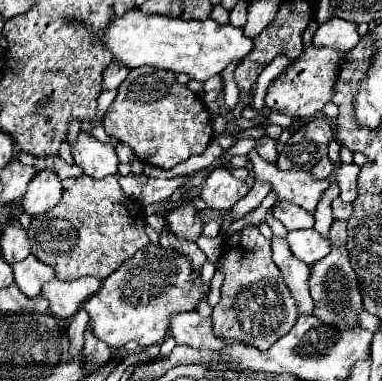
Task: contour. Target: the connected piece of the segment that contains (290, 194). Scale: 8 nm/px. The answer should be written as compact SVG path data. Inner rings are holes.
M255 148L249 150L249 160L253 162L253 174L257 180L269 180L273 182L273 190L277 192L279 200L291 200L293 204L301 206L307 212L315 212L319 204L319 196L329 188L329 180L315 180L309 172L283 172L275 164L267 164L261 160L261 156L255 152Z

